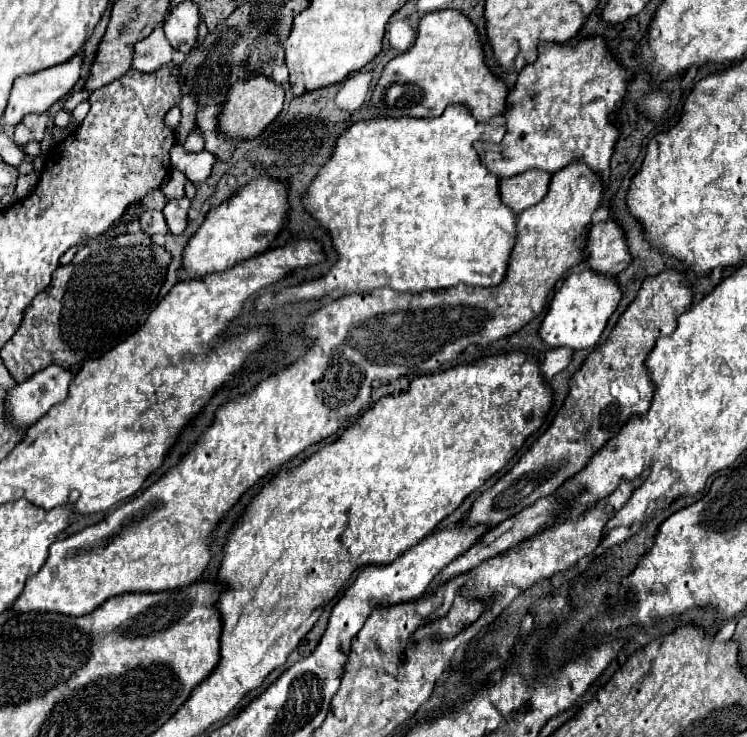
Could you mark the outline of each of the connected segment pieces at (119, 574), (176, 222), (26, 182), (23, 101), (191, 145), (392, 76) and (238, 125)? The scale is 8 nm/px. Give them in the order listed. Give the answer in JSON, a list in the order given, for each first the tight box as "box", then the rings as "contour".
[{"box":[13,162,603,616],"contour":[[[573,162],[569,166],[565,166],[563,170],[555,172],[553,174],[553,180],[551,180],[551,186],[549,186],[549,192],[547,196],[523,210],[519,214],[519,222],[517,222],[517,246],[513,248],[513,254],[511,254],[511,260],[509,260],[509,266],[507,266],[507,276],[505,280],[499,284],[499,286],[493,286],[493,288],[467,288],[465,284],[463,286],[455,286],[455,288],[443,288],[443,290],[431,290],[431,292],[419,292],[419,296],[411,296],[411,292],[395,292],[393,288],[377,288],[375,292],[369,292],[369,294],[349,294],[349,296],[343,296],[343,298],[337,298],[337,300],[327,300],[323,304],[321,310],[317,310],[313,316],[309,316],[309,320],[305,322],[305,336],[307,338],[313,338],[313,344],[305,350],[303,358],[297,360],[293,366],[281,370],[279,374],[275,376],[269,376],[267,380],[263,380],[251,394],[247,396],[239,396],[235,400],[229,400],[227,404],[223,404],[219,410],[217,410],[217,416],[215,416],[215,422],[205,430],[205,434],[201,436],[201,440],[191,446],[191,450],[183,456],[183,460],[171,468],[165,476],[161,476],[153,486],[149,486],[145,492],[141,492],[139,496],[127,500],[125,504],[121,504],[117,510],[113,510],[111,514],[107,514],[101,522],[77,532],[77,534],[71,534],[67,538],[59,538],[51,550],[49,550],[49,558],[47,562],[43,564],[43,568],[35,574],[35,578],[31,578],[27,584],[25,584],[25,590],[21,592],[21,596],[15,600],[13,608],[17,612],[31,612],[31,610],[37,610],[37,612],[59,612],[59,614],[65,614],[65,616],[85,616],[89,612],[93,612],[97,606],[101,606],[109,596],[119,596],[119,594],[125,594],[125,592],[163,592],[163,590],[173,590],[173,588],[181,588],[181,586],[187,586],[195,580],[201,578],[203,570],[207,568],[209,560],[211,560],[211,544],[213,544],[213,534],[219,526],[219,522],[223,520],[223,516],[239,502],[239,498],[249,490],[253,488],[257,482],[261,482],[269,472],[277,470],[279,466],[287,464],[291,458],[295,458],[297,454],[301,454],[303,450],[307,450],[309,446],[313,444],[319,444],[321,440],[333,436],[341,424],[347,424],[347,422],[353,422],[371,402],[371,390],[373,386],[377,384],[385,384],[385,382],[391,382],[399,376],[421,376],[421,374],[429,374],[429,372],[435,372],[439,370],[445,362],[451,362],[455,360],[469,344],[489,344],[489,342],[495,342],[503,336],[511,336],[515,334],[519,328],[523,328],[527,322],[531,322],[535,316],[539,316],[547,304],[547,296],[549,292],[555,288],[555,284],[575,266],[583,264],[587,260],[587,230],[589,230],[589,224],[591,224],[591,218],[595,214],[595,210],[599,208],[601,204],[601,196],[603,196],[603,180],[601,180],[601,174],[595,174],[587,164],[583,162]]]},{"box":[163,198,191,236],"contour":[[[181,198],[181,200],[169,200],[167,206],[163,208],[163,214],[167,218],[167,226],[169,226],[169,232],[179,236],[183,234],[183,230],[187,228],[187,212],[189,212],[189,206],[191,206],[191,200],[189,198]]]},{"box":[15,170,39,198],"contour":[[[33,170],[29,176],[19,176],[17,178],[17,190],[15,190],[17,196],[19,198],[27,198],[33,192],[33,188],[35,188],[37,178],[39,178],[39,172],[37,170]]]},{"box":[3,54,81,126],"contour":[[[77,54],[67,64],[59,64],[49,70],[35,72],[31,76],[19,76],[19,80],[15,80],[13,84],[9,104],[3,114],[3,122],[7,126],[17,126],[23,120],[23,116],[29,112],[47,112],[59,98],[63,98],[75,86],[75,82],[79,80],[79,72],[81,72],[81,56]]]},{"box":[183,125,205,152],"contour":[[[197,125],[188,135],[183,147],[188,151],[199,152],[205,149],[204,139],[197,131]]]},{"box":[373,8,507,122],"contour":[[[445,8],[421,18],[415,44],[385,66],[383,76],[373,92],[373,106],[379,106],[379,116],[433,118],[441,116],[441,112],[451,104],[467,104],[473,110],[475,120],[489,122],[493,116],[503,116],[503,112],[507,112],[507,96],[507,84],[501,78],[493,76],[491,68],[485,62],[481,36],[477,32],[475,22],[461,10]]]},{"box":[219,76,285,138],"contour":[[[255,76],[251,80],[235,82],[223,106],[223,118],[219,128],[223,128],[221,132],[227,134],[229,138],[257,138],[279,116],[283,100],[285,100],[285,88],[267,76]]]}]

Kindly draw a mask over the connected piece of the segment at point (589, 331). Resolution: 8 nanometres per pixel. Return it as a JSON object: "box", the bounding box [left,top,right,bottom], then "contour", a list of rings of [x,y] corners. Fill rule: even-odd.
{"box":[539,268,623,350],"contour":[[[585,268],[581,272],[571,272],[563,280],[561,288],[555,292],[547,308],[547,314],[539,330],[541,340],[551,348],[569,346],[573,350],[581,350],[581,348],[595,346],[607,326],[607,320],[615,312],[621,296],[623,292],[615,276],[605,276],[599,272],[593,272],[591,268]]]}

